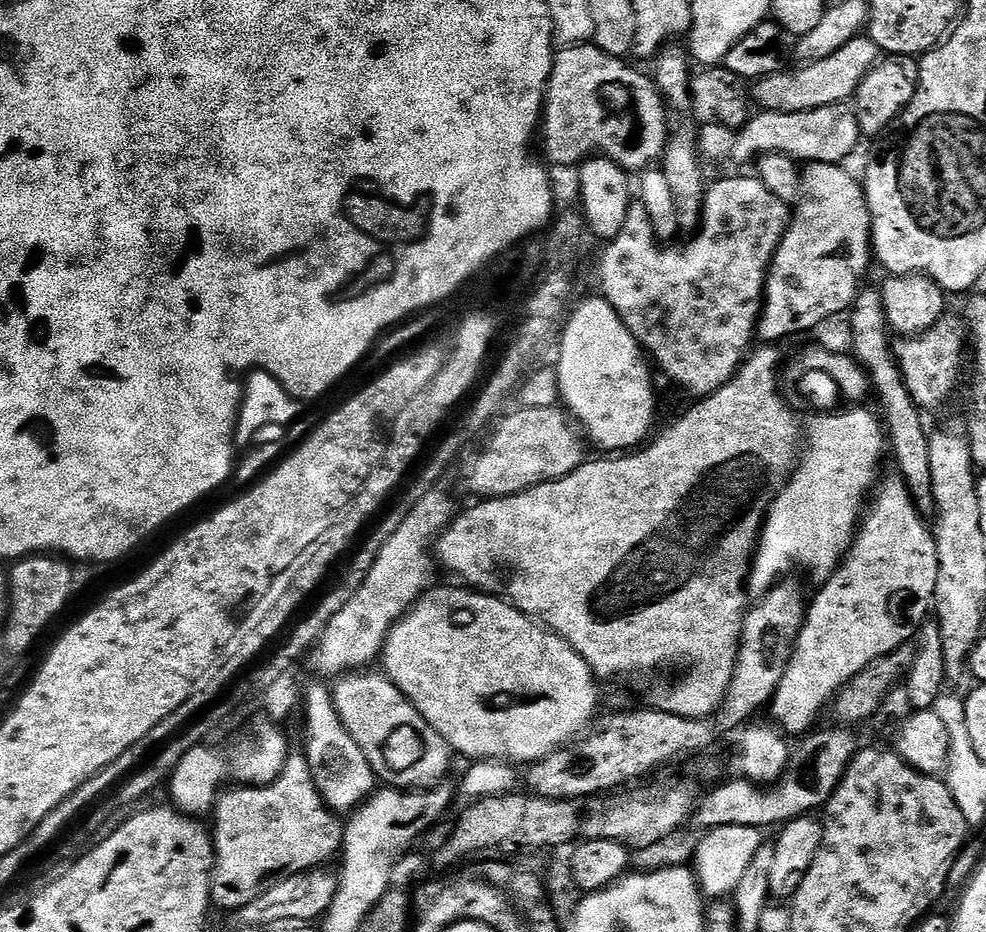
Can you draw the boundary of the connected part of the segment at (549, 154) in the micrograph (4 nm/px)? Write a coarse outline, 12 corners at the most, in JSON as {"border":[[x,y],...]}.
{"border":[[592,42],[555,53],[543,159],[599,153],[629,173],[663,157],[651,75]]}

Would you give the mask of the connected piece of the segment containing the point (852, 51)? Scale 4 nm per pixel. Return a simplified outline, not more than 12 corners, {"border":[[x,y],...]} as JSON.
{"border":[[861,34],[838,54],[755,81],[765,112],[805,112],[855,97],[881,59]]}

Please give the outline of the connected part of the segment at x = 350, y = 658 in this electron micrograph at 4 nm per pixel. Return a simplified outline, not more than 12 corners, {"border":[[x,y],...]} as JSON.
{"border":[[437,486],[378,550],[311,649],[324,676],[364,670],[433,587],[430,542],[458,507]]}

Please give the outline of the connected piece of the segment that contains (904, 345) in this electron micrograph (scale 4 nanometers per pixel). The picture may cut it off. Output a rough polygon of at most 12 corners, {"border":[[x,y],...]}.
{"border":[[945,314],[895,341],[906,390],[940,408],[960,380],[964,324]]}

